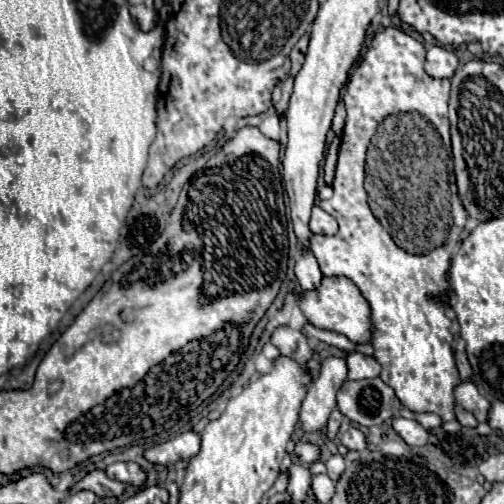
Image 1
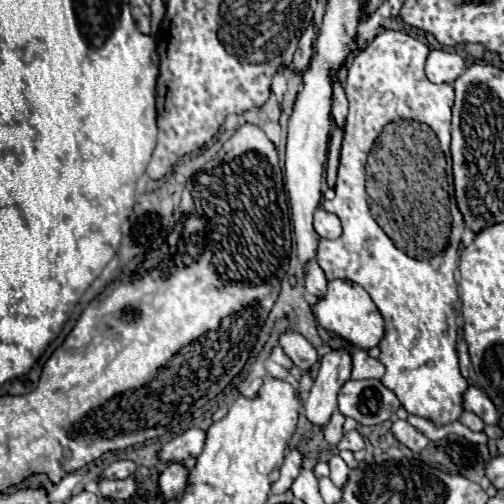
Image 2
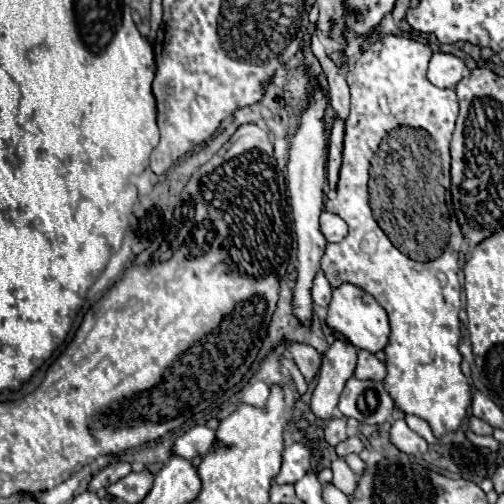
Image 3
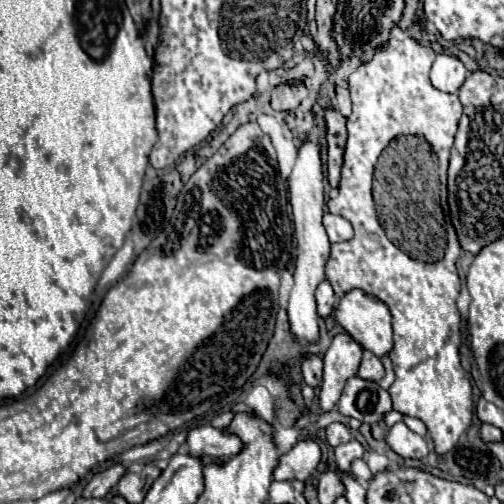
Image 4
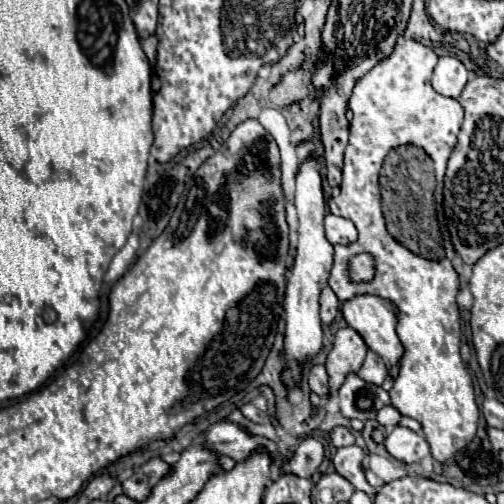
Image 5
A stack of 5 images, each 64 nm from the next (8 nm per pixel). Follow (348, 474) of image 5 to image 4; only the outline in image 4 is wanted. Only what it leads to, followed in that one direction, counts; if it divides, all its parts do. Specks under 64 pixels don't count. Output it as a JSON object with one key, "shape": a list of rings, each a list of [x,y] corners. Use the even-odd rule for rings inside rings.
{"shape":[[[350,440],[348,444],[340,444],[336,448],[336,466],[338,466],[338,470],[340,472],[352,472],[352,468],[350,468],[352,460],[362,458],[362,454],[364,454],[364,448],[356,440]]]}

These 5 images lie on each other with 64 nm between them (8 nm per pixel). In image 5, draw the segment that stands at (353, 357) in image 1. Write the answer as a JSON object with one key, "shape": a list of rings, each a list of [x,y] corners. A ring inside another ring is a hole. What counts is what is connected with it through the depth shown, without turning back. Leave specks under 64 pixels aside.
{"shape":[[[368,350],[368,356],[366,356],[362,368],[358,370],[358,376],[360,376],[362,380],[370,382],[370,384],[382,386],[384,380],[386,380],[386,376],[388,376],[388,370],[386,370],[382,358],[376,356],[372,350]]]}

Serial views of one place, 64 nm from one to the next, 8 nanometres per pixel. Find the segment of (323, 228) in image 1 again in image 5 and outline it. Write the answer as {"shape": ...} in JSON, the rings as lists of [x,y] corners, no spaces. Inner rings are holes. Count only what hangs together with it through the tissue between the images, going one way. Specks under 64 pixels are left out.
{"shape":[[[334,214],[326,216],[324,226],[326,226],[326,238],[330,244],[352,244],[358,236],[356,226],[350,220]]]}

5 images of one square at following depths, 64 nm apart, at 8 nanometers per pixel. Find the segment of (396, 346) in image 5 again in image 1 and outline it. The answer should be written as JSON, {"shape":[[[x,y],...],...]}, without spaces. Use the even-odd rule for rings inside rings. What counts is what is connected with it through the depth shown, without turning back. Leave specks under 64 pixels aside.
{"shape":[[[324,276],[320,288],[312,292],[304,292],[300,300],[300,310],[310,320],[310,324],[316,328],[340,332],[358,344],[366,344],[372,340],[372,310],[368,308],[368,300],[360,296],[360,288],[356,288],[356,284],[352,284],[352,280],[348,278],[326,278]]]}

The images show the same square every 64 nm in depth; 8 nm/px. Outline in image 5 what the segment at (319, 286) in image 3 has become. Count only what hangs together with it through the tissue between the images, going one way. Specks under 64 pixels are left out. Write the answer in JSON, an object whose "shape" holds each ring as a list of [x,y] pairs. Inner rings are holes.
{"shape":[[[326,286],[322,290],[322,294],[320,294],[320,318],[322,318],[322,324],[330,326],[338,312],[340,312],[340,300],[332,292],[332,288]]]}

